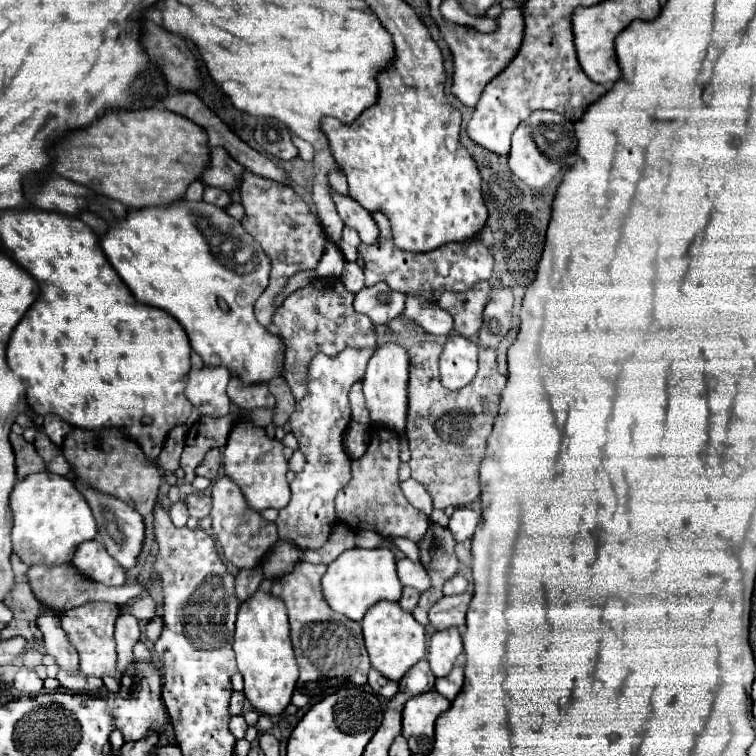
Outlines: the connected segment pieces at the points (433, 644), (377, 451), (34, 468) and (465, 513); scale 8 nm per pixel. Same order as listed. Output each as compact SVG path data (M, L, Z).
M458 629L436 631L428 647L428 663L436 677L444 677L452 671L456 657L462 653L462 639Z
M372 425L370 445L360 459L352 461L352 481L336 497L336 521L348 525L352 531L376 531L382 537L406 537L418 541L428 529L428 515L414 509L400 491L400 441L394 431Z
M10 433L10 443L12 443L14 455L16 455L16 475L18 475L18 479L24 479L32 473L38 473L38 471L46 469L44 459L40 459L34 445L24 441L22 435Z
M456 507L454 515L450 517L448 529L452 531L456 541L464 541L464 539L470 539L474 535L478 521L480 521L478 511L474 511L470 507Z

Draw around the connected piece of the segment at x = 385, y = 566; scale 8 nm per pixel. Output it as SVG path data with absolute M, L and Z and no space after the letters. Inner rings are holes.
M348 549L336 561L328 565L326 575L322 577L324 601L332 611L346 615L352 621L362 621L366 609L382 599L398 601L402 595L402 585L396 575L396 561L390 549Z

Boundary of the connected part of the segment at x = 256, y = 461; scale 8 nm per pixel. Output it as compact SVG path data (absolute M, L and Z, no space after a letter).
M250 421L234 423L224 447L224 469L226 475L242 489L248 505L254 511L262 511L268 507L282 509L288 505L290 487L286 481L288 461L284 457L284 445L276 439L270 439L262 427L256 427Z

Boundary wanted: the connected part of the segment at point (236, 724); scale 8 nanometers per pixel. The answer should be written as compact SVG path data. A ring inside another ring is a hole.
M242 715L232 717L232 721L230 721L230 731L232 731L232 735L234 735L236 739L244 739L244 737L246 737L246 729L248 729L248 725L246 725L246 721L244 721Z

